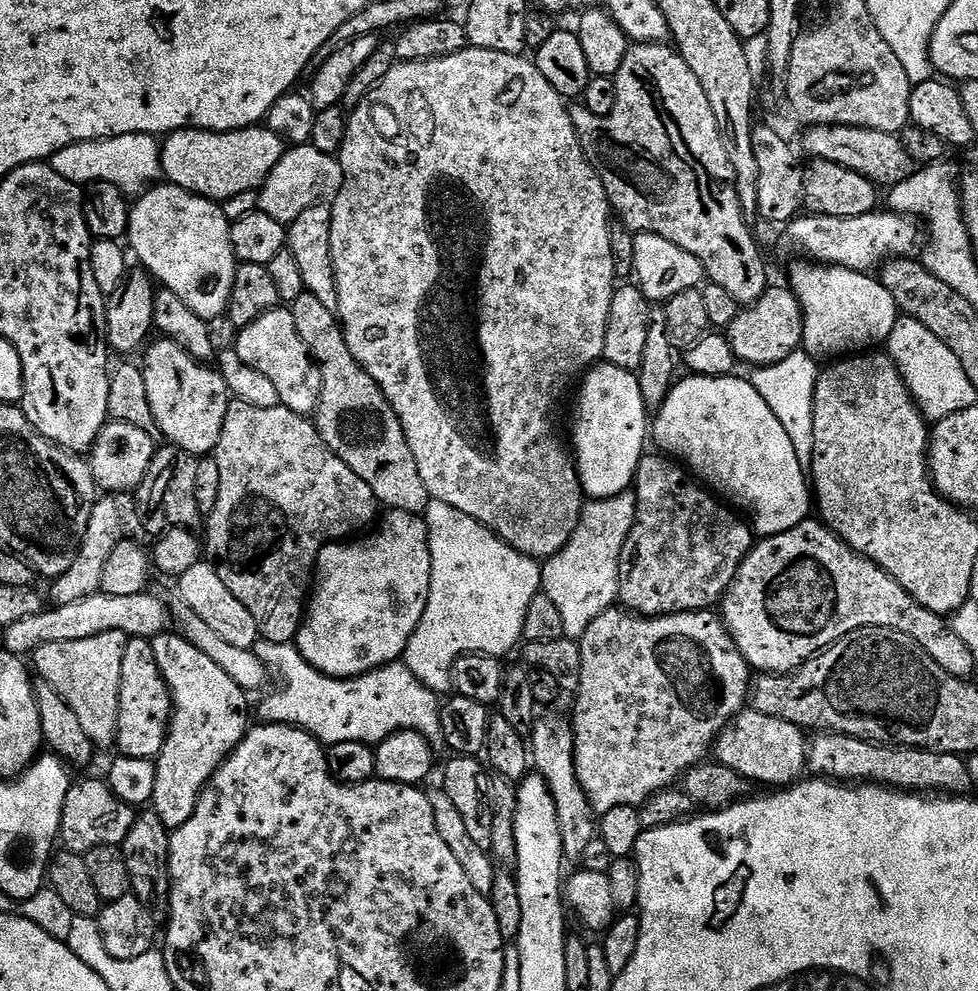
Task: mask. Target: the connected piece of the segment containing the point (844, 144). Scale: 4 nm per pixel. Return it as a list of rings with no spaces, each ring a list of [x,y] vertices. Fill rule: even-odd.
[[[817,124],[805,132],[808,133],[804,136],[804,148],[812,160],[834,162],[854,174],[862,174],[871,184],[893,186],[911,176],[914,171],[912,158],[906,152],[899,135],[837,124]]]

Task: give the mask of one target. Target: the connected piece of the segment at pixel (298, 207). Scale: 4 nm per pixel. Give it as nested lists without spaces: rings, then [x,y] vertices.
[[[311,142],[289,147],[284,157],[270,170],[266,182],[258,190],[259,211],[270,214],[274,222],[289,225],[310,206],[335,197],[344,182],[344,170],[339,159],[330,153],[316,150]]]

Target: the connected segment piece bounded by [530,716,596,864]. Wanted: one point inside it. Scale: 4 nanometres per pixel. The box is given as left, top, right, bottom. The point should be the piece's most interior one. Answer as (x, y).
(551, 744)

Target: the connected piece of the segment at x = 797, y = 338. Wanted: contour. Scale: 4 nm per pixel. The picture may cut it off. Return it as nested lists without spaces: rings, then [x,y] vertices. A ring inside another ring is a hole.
[[[769,286],[758,302],[741,307],[738,318],[726,329],[728,342],[741,365],[752,364],[753,369],[768,368],[782,362],[801,347],[804,338],[804,315],[791,287]]]

